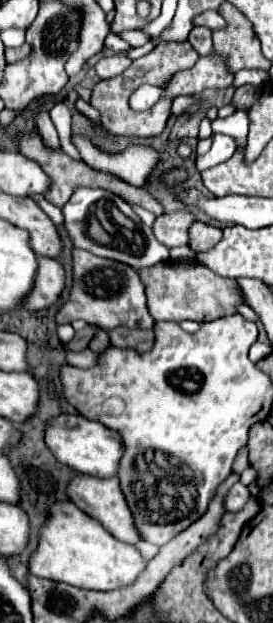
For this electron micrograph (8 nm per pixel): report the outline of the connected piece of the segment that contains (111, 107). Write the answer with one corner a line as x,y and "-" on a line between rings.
164,43
154,47
148,55
136,59
122,75
114,77
114,79
106,79
100,81
94,91
92,91
92,107
98,109
100,113
100,123
118,135
126,135
126,137
152,137
152,135
160,135
162,129
166,127
166,121
170,117
170,107
172,107
172,99
160,99
156,101
156,105
144,113
136,113
130,105
128,105
128,97
142,85
142,83
150,83
156,85
160,89
168,87
170,77
174,77
178,71
190,69
198,59
198,53
194,51
194,47
190,43

